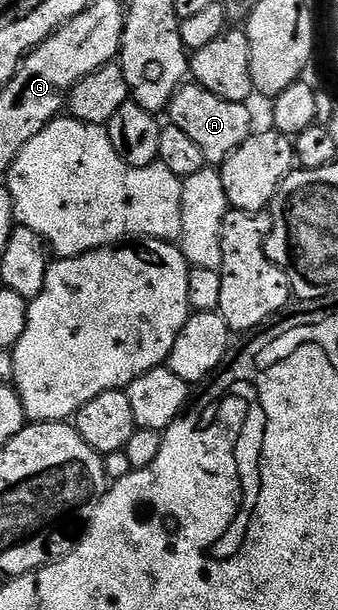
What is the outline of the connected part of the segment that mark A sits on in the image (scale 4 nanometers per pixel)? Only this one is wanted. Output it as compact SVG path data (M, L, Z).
M187 81L172 97L168 116L170 115L169 122L173 126L184 129L184 133L196 141L207 164L221 165L229 155L236 153L236 149L240 149L240 145L244 145L244 141L248 141L255 130L254 115L248 108L246 103L224 101L216 97L216 93L208 93L208 89L198 83Z

